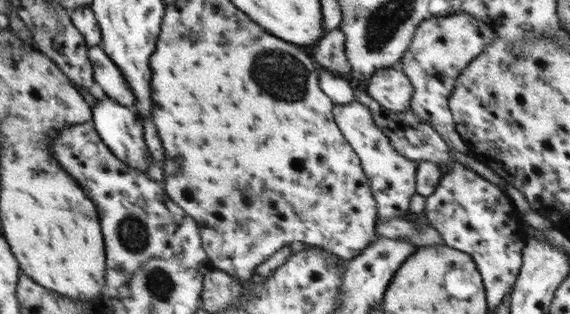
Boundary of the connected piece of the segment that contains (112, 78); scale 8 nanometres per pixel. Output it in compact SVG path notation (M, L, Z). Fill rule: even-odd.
M93 46L89 49L89 57L95 66L95 80L104 88L104 91L117 99L124 106L136 107L137 93L130 86L125 71L110 58L104 46Z

